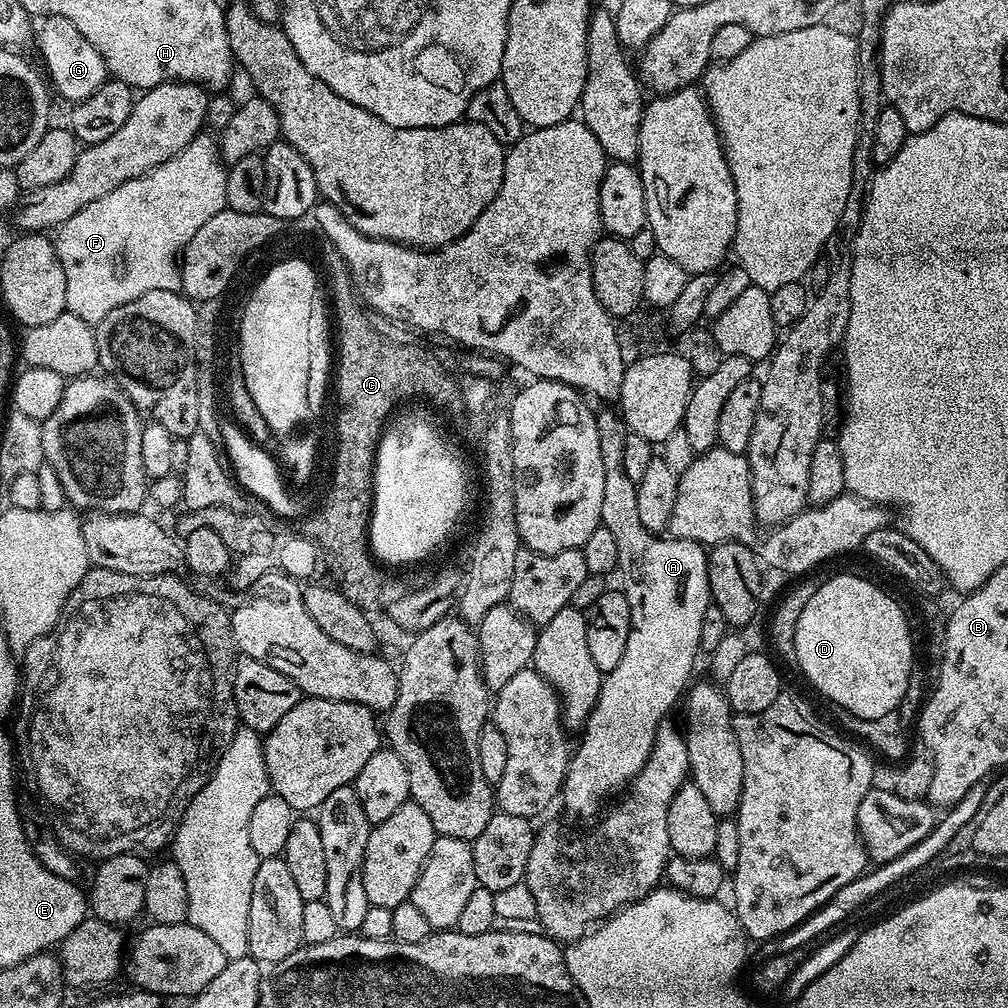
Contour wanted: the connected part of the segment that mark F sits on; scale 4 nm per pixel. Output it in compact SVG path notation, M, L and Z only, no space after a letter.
M207 134L196 136L177 156L170 158L166 162L162 162L162 166L158 166L154 170L150 170L130 182L122 182L122 186L110 190L110 194L102 194L102 198L90 202L90 206L82 206L82 210L78 210L78 214L74 214L74 218L70 218L65 224L61 224L59 228L55 229L54 243L56 253L62 262L62 270L66 274L67 311L78 314L78 318L82 318L82 322L95 326L100 323L102 318L106 318L106 314L110 314L110 310L114 310L126 302L134 302L134 298L142 298L142 294L150 294L150 290L181 291L180 270L184 249L190 240L194 238L194 234L202 226L206 226L206 222L210 222L210 218L214 218L214 214L225 211L228 207L228 203L226 202L228 168L220 155L220 146L217 137L212 134L208 135L210 136L207 136Z

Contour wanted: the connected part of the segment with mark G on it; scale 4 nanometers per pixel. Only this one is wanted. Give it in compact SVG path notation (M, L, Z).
M49 16L41 19L39 24L34 42L40 46L40 54L44 58L42 66L55 95L59 99L61 96L62 99L68 100L67 102L90 98L90 94L94 94L94 90L98 90L98 86L102 86L110 76L102 54L98 54L98 50L90 46L86 34L80 33L78 26L74 26L74 22L66 18Z

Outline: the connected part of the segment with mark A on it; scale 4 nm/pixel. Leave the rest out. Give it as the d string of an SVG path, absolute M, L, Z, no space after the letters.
M617 409L599 410L595 413L598 426L598 440L601 447L603 474L612 476L612 468L616 471L616 488L622 495L628 496L628 508L631 509L630 520L624 528L615 525L612 528L614 539L618 542L618 576L624 579L622 591L630 602L632 615L632 633L626 638L626 654L622 654L622 662L614 666L601 679L600 697L590 714L588 723L582 729L584 741L575 745L568 762L568 772L564 776L562 801L576 816L597 815L596 810L603 802L604 796L611 792L619 793L631 784L642 770L642 766L650 756L650 750L656 741L656 731L661 724L669 719L668 711L681 703L690 681L693 679L692 667L696 664L696 656L700 652L698 633L702 631L702 618L712 599L708 585L708 555L705 545L696 540L674 540L660 534L647 532L639 521L637 488L634 480L625 472L622 465L623 447L628 435L627 425Z

